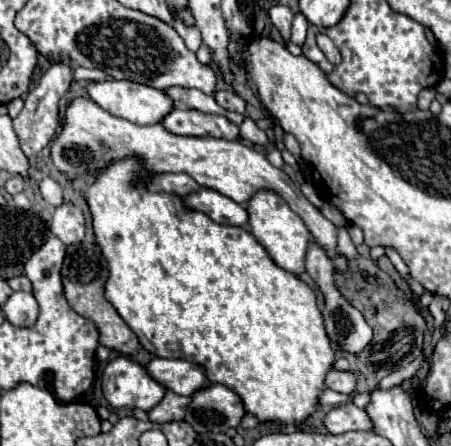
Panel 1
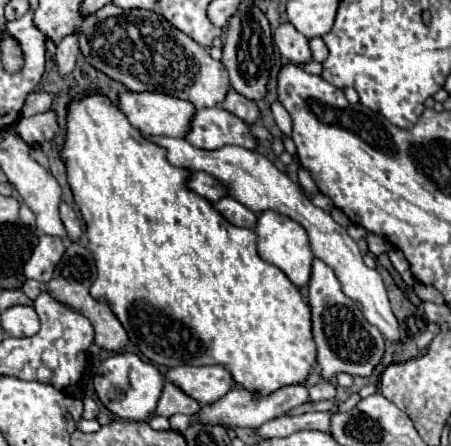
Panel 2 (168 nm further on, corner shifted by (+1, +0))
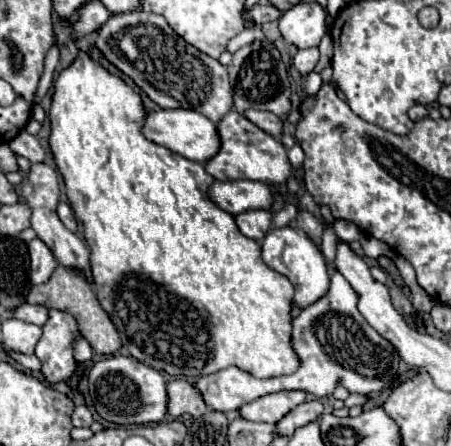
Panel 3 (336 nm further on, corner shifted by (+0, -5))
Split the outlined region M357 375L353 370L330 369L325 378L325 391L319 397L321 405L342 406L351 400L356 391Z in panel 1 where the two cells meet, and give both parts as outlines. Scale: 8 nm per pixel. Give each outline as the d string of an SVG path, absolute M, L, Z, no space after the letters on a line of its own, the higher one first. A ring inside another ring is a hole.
M330 369L326 374L325 388L333 389L334 392L344 393L353 396L356 391L357 375L353 370L339 371L339 369Z
M325 388L325 391L322 392L322 395L319 397L321 405L330 407L342 406L342 404L346 404L349 400L351 400L351 396L334 392L334 390L330 388Z

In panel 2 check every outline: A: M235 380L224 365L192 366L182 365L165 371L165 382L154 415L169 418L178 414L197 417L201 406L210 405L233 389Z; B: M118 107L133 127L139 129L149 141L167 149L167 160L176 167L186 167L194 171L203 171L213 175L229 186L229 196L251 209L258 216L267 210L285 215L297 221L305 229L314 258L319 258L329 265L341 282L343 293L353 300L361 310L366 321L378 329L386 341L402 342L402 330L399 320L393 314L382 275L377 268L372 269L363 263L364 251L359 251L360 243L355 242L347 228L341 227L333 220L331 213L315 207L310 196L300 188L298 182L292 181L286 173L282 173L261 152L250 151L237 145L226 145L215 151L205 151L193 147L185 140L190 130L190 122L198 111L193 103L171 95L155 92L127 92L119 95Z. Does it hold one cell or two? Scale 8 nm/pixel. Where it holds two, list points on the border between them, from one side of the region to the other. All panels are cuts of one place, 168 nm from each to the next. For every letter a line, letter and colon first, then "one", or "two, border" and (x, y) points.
A: two, border (165, 380), (172, 381), (201, 405)
B: two, border (147, 137), (149, 135), (162, 135), (184, 138)

